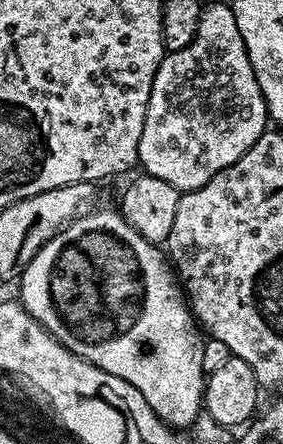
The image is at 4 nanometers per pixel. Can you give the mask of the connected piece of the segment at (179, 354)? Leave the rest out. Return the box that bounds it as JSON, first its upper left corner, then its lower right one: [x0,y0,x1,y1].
[19,209,206,428]

